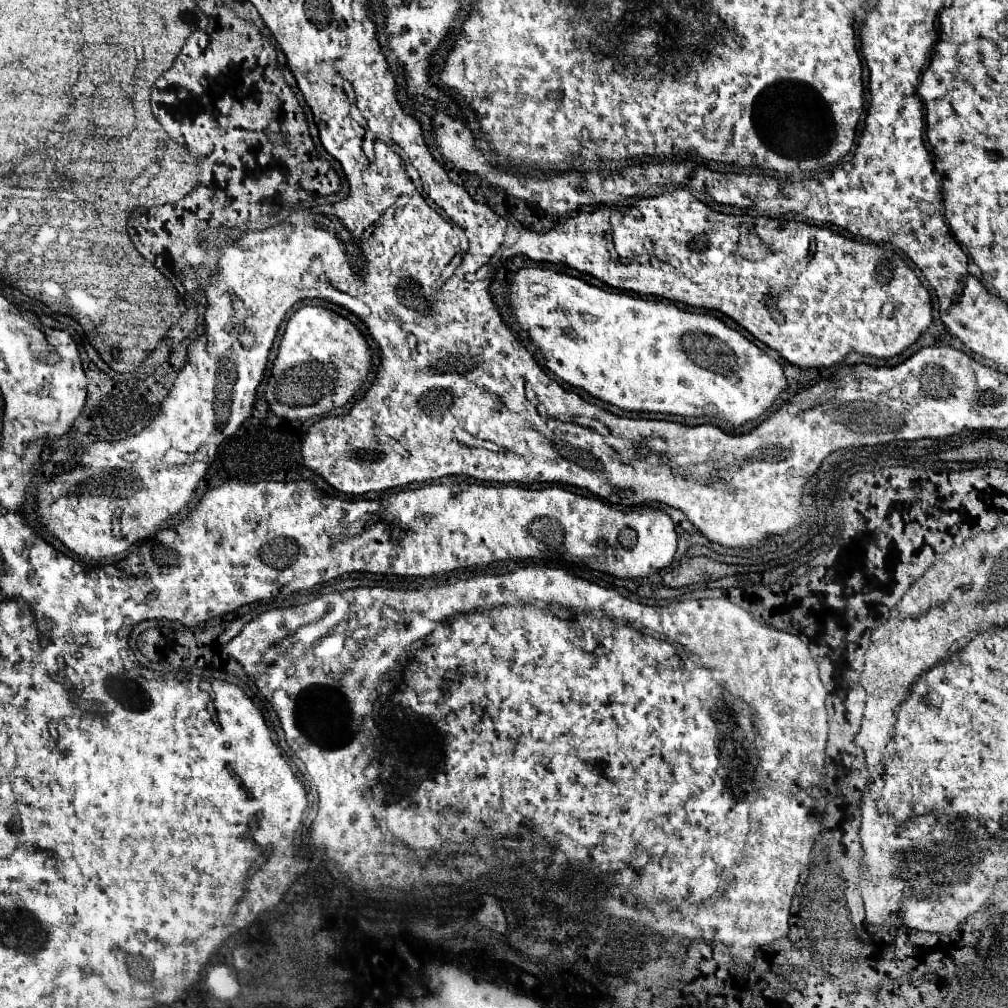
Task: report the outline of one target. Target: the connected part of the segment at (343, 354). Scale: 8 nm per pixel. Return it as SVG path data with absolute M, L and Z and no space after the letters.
M300 307L286 323L266 385L266 401L276 417L288 421L326 415L330 409L342 407L354 397L356 389L368 377L370 359L366 339L348 319L322 307Z

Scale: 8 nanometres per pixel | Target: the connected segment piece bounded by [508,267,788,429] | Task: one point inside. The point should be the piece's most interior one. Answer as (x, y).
(644, 356)

